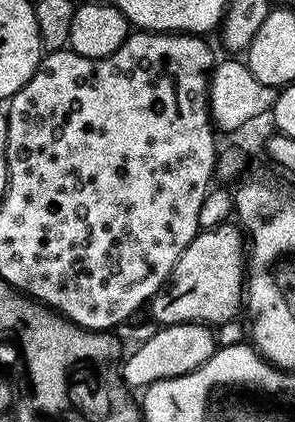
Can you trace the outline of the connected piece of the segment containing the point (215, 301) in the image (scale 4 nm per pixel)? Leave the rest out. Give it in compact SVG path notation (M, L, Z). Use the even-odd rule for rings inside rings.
M232 225L204 228L193 243L181 251L181 259L177 259L169 279L149 302L156 326L180 325L188 321L218 327L240 316L245 305L245 237Z

